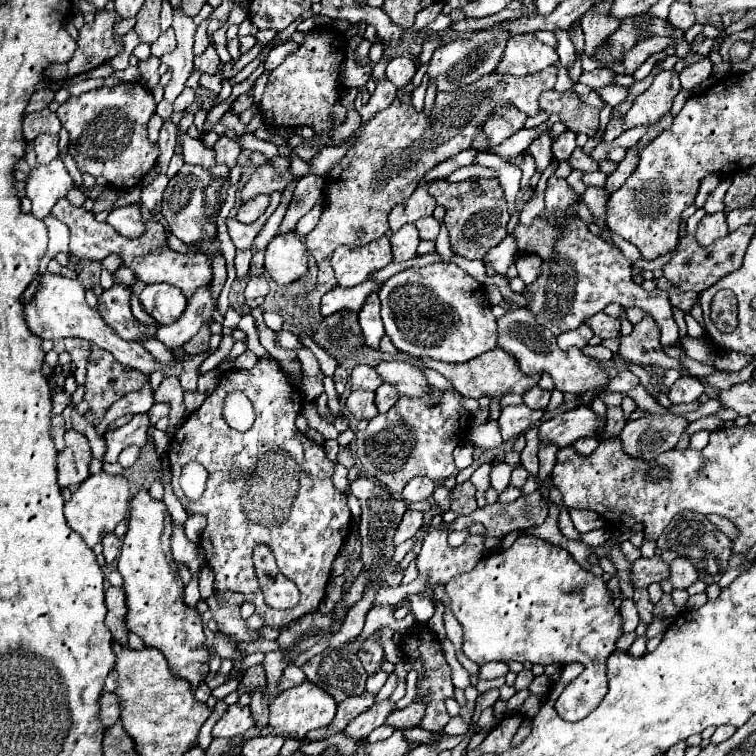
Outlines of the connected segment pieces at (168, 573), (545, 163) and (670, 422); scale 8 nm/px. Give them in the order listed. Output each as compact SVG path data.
M141 489L129 505L129 529L123 537L117 569L125 581L129 629L139 635L145 645L159 649L169 659L171 669L197 687L209 671L209 653L205 649L199 613L187 609L183 603L185 585L177 575L177 565L171 555L171 533L173 523L165 503L155 501L147 489Z
M541 131L533 139L533 143L529 145L529 149L527 149L531 153L531 157L535 159L535 165L537 165L537 171L539 173L543 173L549 167L549 163L551 163L551 157L553 157L551 143L553 143L553 139L551 139L549 131Z
M645 413L645 417L627 421L621 431L623 449L627 455L639 459L655 459L659 453L673 449L683 437L689 421L683 415L653 415Z

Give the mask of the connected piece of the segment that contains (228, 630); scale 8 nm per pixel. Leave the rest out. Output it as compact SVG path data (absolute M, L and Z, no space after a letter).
M219 593L219 597L209 597L207 605L213 613L213 619L217 623L217 629L225 635L235 635L239 641L255 641L259 637L259 631L249 631L245 627L245 621L239 615L243 603L241 593Z

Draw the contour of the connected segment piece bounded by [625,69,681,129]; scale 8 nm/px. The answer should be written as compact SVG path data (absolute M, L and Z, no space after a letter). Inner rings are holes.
M673 69L661 71L651 83L651 87L633 101L633 107L625 115L625 129L655 123L671 109L673 97L679 93L679 89L679 75Z

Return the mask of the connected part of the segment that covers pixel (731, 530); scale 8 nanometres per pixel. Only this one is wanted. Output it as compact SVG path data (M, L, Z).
M711 515L709 521L711 521L719 531L723 531L731 541L737 539L737 535L739 535L739 533L737 533L737 527L735 527L729 519L723 519L723 517L717 517L717 515Z

